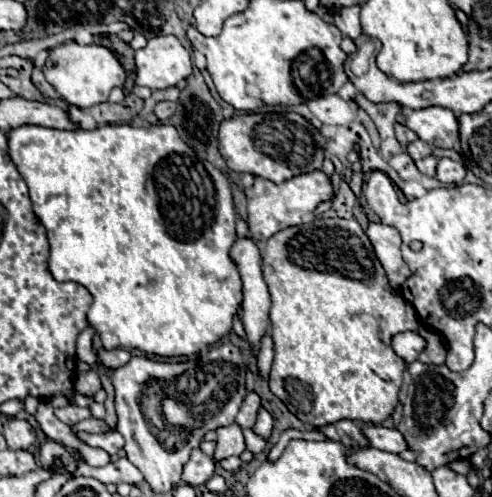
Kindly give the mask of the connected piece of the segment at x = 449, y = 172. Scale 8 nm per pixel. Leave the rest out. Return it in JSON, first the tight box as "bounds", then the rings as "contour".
{"bounds":[436,158,466,184],"contour":[[[440,158],[440,166],[436,168],[436,178],[444,184],[464,184],[466,168],[462,162],[454,162],[450,158]]]}

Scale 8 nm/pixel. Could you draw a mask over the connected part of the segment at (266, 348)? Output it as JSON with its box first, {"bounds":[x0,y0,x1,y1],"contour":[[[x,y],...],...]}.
{"bounds":[258,332,274,378],"contour":[[[266,332],[260,340],[260,352],[258,352],[258,368],[260,368],[260,376],[266,378],[268,372],[270,372],[270,366],[272,366],[272,358],[274,358],[274,352],[272,352],[272,336]]]}

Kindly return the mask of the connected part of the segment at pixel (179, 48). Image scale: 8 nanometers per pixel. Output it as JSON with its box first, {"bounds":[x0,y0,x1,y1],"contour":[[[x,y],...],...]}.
{"bounds":[136,36,192,90],"contour":[[[176,36],[150,38],[142,50],[136,50],[136,84],[150,90],[162,90],[182,84],[192,74],[190,50]]]}

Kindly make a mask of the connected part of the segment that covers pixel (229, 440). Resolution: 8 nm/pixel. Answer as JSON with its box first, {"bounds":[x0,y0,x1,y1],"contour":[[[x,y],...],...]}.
{"bounds":[214,422,246,462],"contour":[[[236,422],[230,426],[216,428],[216,434],[218,434],[218,450],[214,454],[216,462],[230,458],[230,456],[240,456],[246,450],[242,428]]]}

